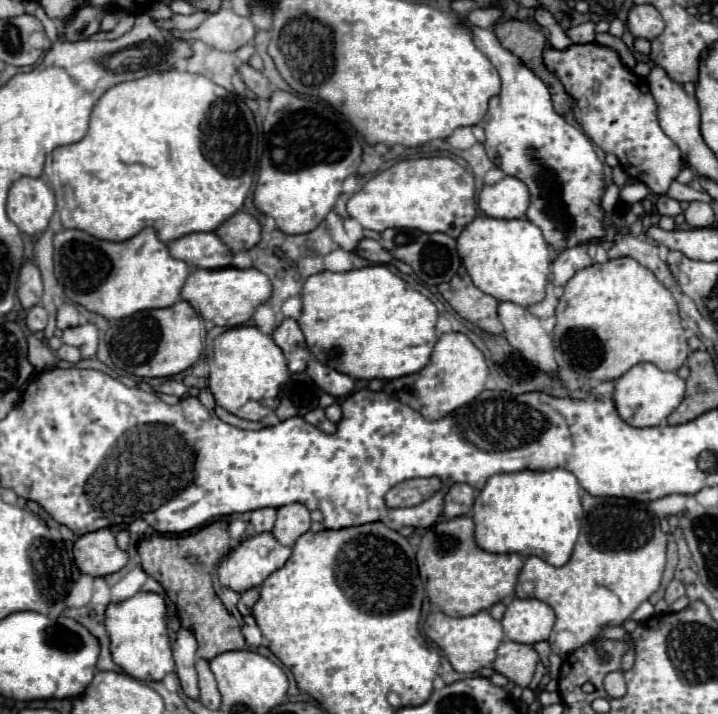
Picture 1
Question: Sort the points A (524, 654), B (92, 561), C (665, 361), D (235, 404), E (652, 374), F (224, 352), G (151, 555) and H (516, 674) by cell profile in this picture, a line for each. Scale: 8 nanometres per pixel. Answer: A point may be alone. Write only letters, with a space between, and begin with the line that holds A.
A H
B
C
D F
E
G

